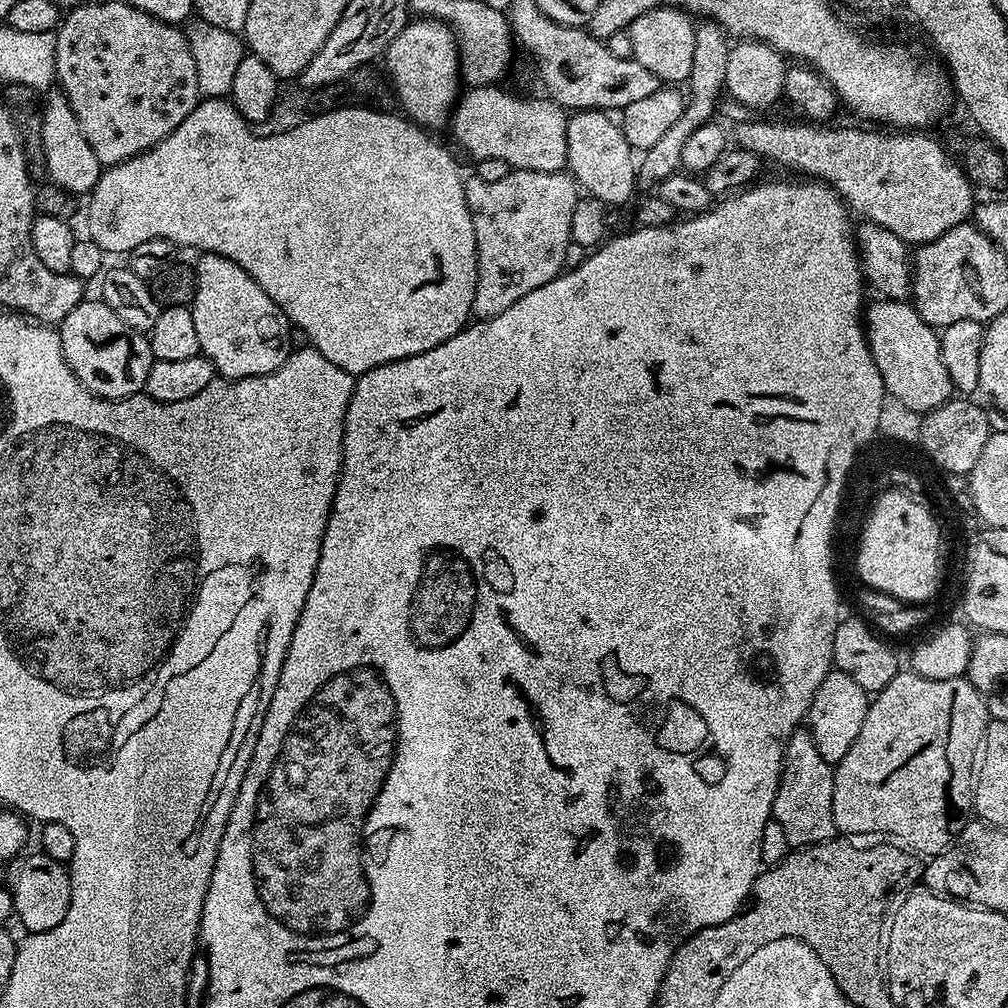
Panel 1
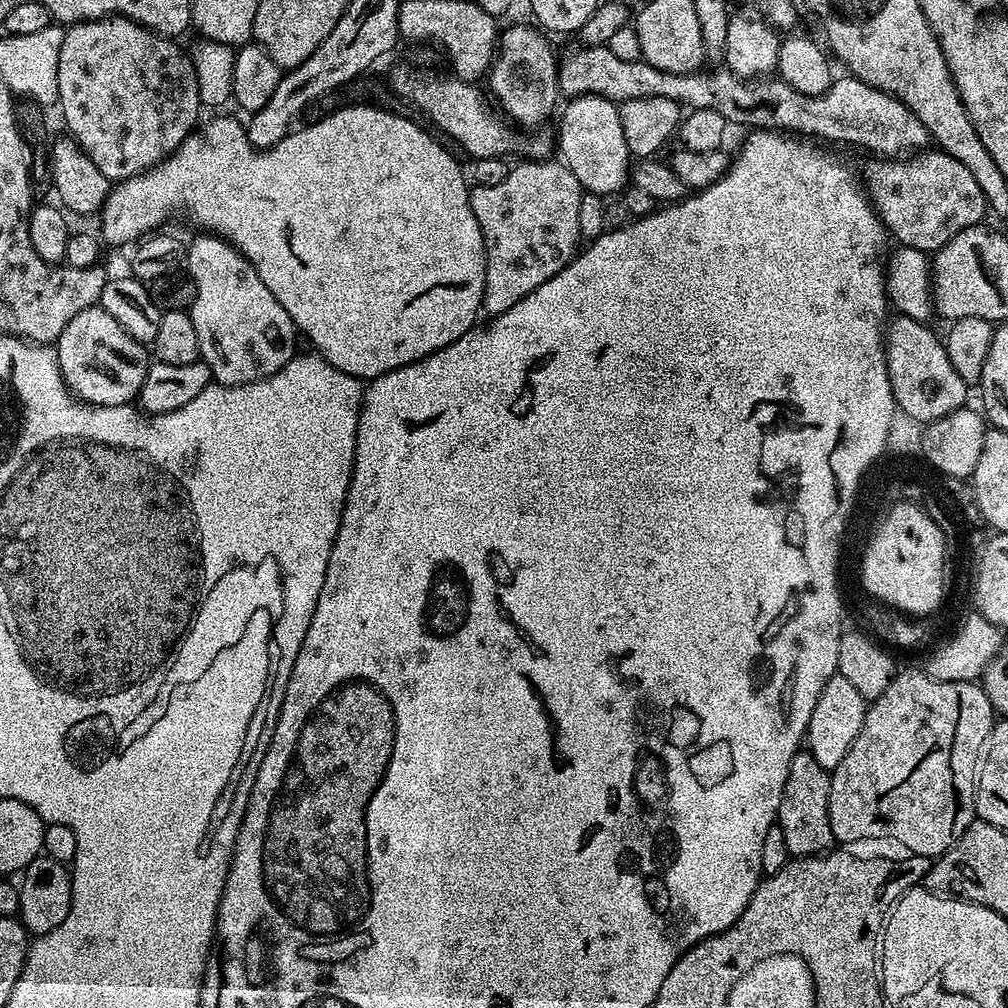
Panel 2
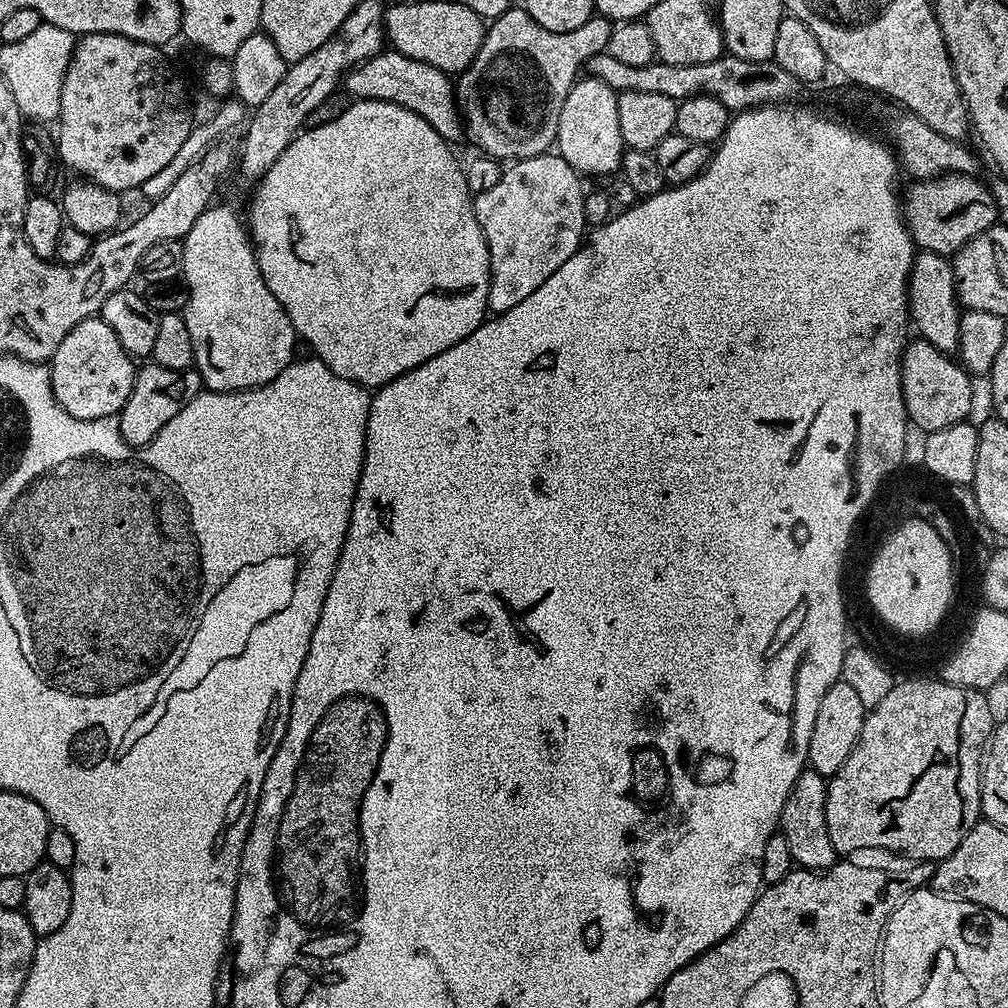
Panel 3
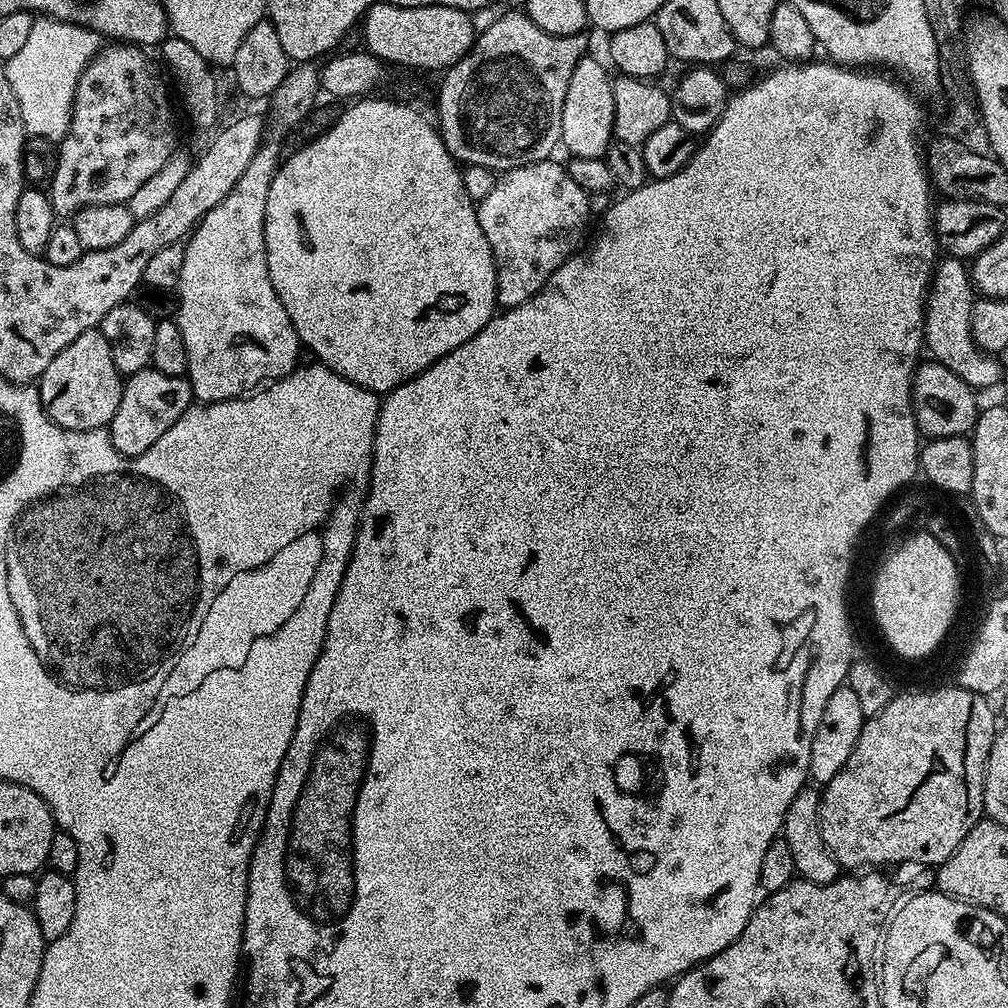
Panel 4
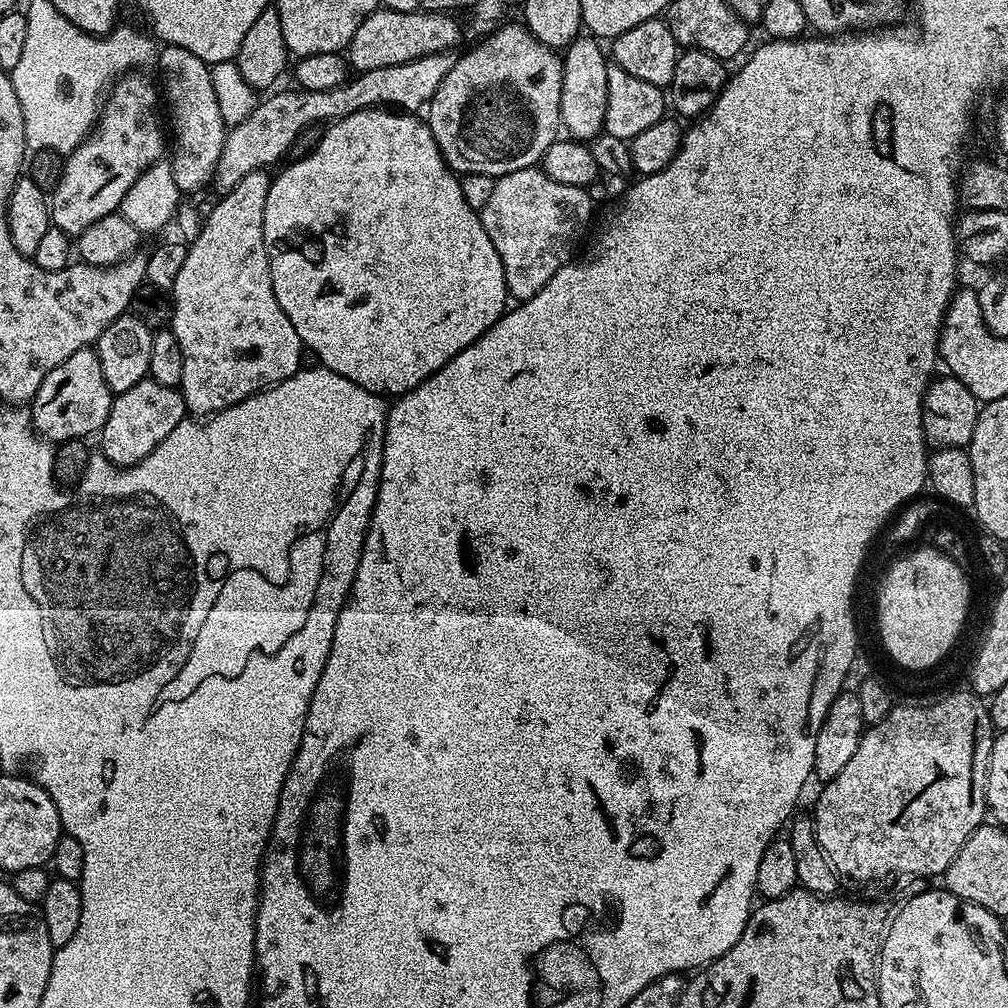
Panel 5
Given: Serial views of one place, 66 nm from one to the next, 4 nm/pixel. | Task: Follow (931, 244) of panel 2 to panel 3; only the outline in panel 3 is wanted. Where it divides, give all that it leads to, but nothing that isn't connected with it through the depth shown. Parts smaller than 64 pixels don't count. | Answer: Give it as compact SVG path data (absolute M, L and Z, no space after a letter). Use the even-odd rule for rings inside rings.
M949 174L935 180L916 180L902 196L904 223L917 249L951 257L966 242L997 223L998 209L987 183L979 184L976 176Z

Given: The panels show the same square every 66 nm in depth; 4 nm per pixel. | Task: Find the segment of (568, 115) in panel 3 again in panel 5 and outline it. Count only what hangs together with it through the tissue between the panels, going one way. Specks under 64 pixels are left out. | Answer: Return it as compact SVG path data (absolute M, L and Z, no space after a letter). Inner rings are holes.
M581 34L564 50L562 102L560 103L561 125L565 133L575 140L588 142L603 131L606 114L606 74L608 58L595 37Z

